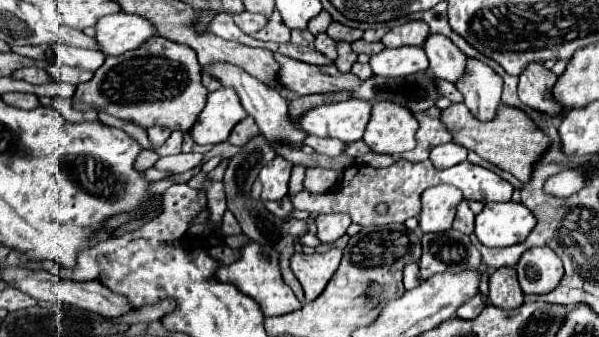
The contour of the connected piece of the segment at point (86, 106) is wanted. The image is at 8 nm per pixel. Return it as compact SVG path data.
M152 36L152 40L144 42L138 50L120 56L106 56L106 62L96 70L94 78L76 88L72 106L80 112L108 112L110 116L134 122L144 130L162 126L188 132L202 112L208 94L200 78L200 64L192 48L170 42L162 36Z

